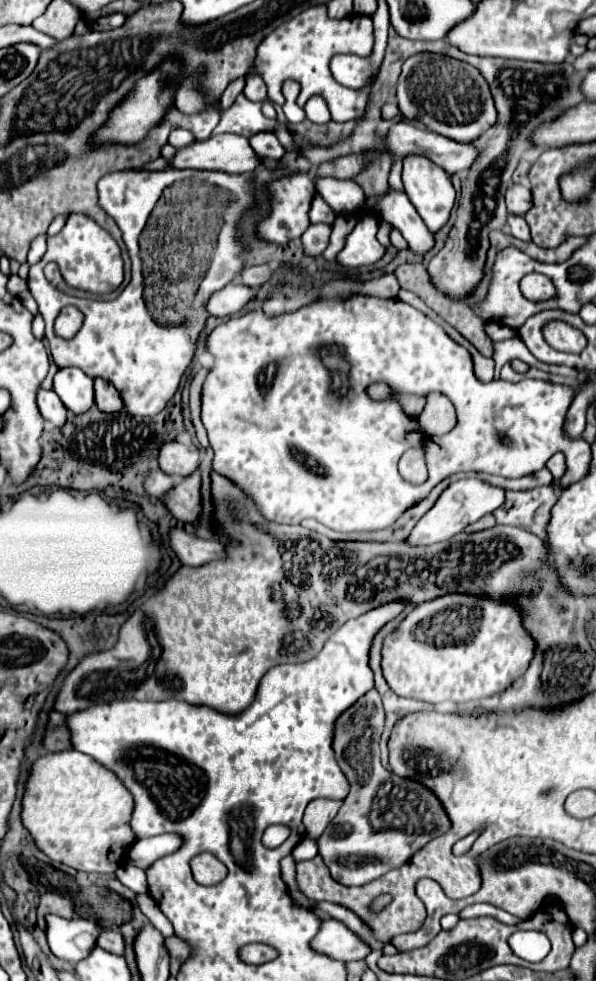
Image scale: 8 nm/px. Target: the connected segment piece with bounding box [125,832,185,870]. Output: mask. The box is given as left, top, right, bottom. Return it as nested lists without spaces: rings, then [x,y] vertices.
[[[173,832],[143,838],[133,846],[133,852],[129,852],[129,860],[125,860],[125,862],[147,870],[155,860],[159,860],[171,852],[177,852],[183,846],[183,842],[185,842],[183,836],[179,836],[179,834],[175,836]]]

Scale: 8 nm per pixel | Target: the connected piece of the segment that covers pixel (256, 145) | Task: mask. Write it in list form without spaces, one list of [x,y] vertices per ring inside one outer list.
[[[261,132],[261,134],[255,134],[251,140],[253,144],[253,150],[263,156],[263,158],[269,158],[269,160],[281,160],[285,156],[285,148],[281,146],[281,142],[277,140],[275,134],[271,132]]]

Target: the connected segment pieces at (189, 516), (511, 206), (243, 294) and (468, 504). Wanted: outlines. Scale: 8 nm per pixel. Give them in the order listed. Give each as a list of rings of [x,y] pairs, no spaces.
[[[193,472],[193,476],[181,480],[173,490],[165,494],[165,504],[177,520],[197,524],[201,518],[201,474]]]
[[[513,184],[505,194],[505,200],[509,214],[517,214],[517,216],[525,216],[525,212],[529,212],[529,208],[533,206],[533,194],[523,184]]]
[[[239,280],[231,282],[227,288],[223,288],[221,292],[213,294],[207,310],[213,316],[235,316],[239,314],[249,302],[257,300],[257,288],[249,288],[245,284],[241,284]]]
[[[465,478],[453,482],[437,500],[437,504],[417,522],[417,526],[411,530],[407,542],[411,546],[431,546],[443,540],[453,538],[455,534],[463,532],[465,526],[481,520],[485,514],[491,514],[497,506],[501,506],[505,500],[505,492],[501,488],[489,486],[477,478]]]

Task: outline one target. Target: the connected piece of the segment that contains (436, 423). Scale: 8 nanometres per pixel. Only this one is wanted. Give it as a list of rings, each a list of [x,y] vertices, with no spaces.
[[[427,394],[427,404],[419,416],[421,428],[429,434],[445,434],[455,426],[455,406],[443,394]]]

